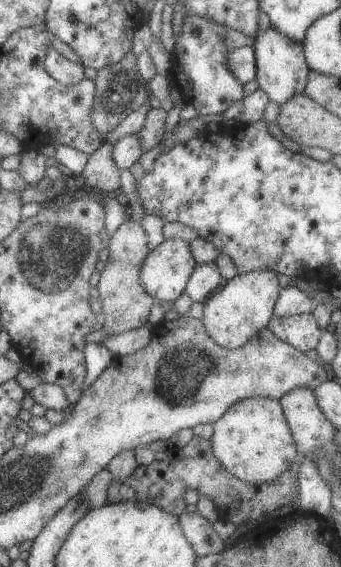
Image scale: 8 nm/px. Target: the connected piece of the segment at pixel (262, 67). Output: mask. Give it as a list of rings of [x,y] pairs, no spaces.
[[[272,25],[265,31],[259,30],[254,40],[258,87],[278,105],[291,99],[291,96],[303,94],[311,70],[304,56],[303,44],[282,34]]]

